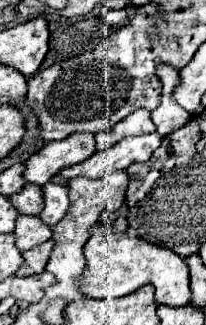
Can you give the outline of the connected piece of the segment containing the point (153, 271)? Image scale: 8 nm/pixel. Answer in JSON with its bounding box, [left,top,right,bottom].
[78,222,190,308]

